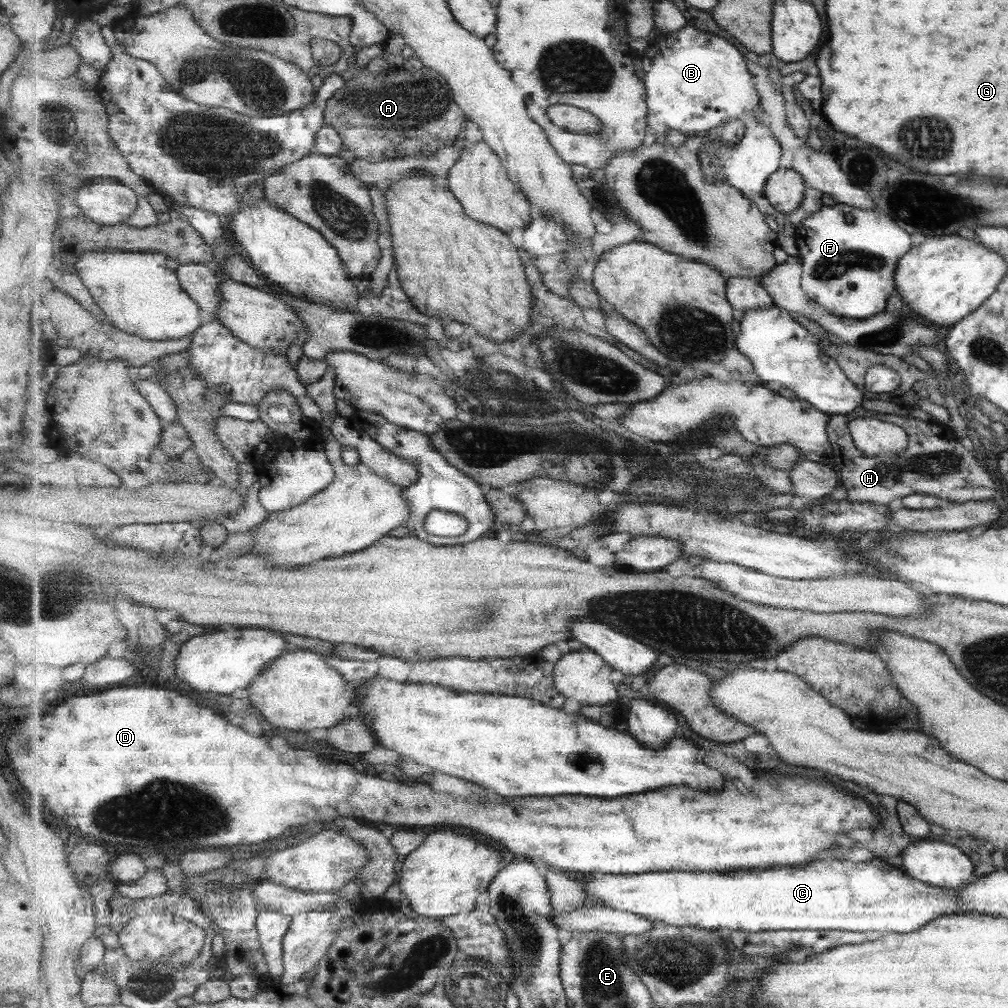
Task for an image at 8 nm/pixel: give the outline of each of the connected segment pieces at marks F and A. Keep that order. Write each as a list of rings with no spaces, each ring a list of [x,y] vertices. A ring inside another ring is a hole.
[[[848,204],[822,205],[797,226],[797,232],[794,237],[799,244],[799,254],[804,266],[802,287],[813,302],[835,316],[852,319],[873,317],[885,310],[889,296],[894,292],[894,270],[898,258],[911,246],[911,236],[894,219],[877,209],[857,210]],[[845,214],[851,216],[851,222],[847,223]]]
[[[428,67],[417,73],[395,73],[388,69],[379,76],[366,68],[359,76],[349,79],[327,102],[325,123],[339,131],[356,159],[371,164],[421,155],[420,150],[431,156],[439,148],[455,144],[467,118],[454,100],[454,94],[448,80]]]

